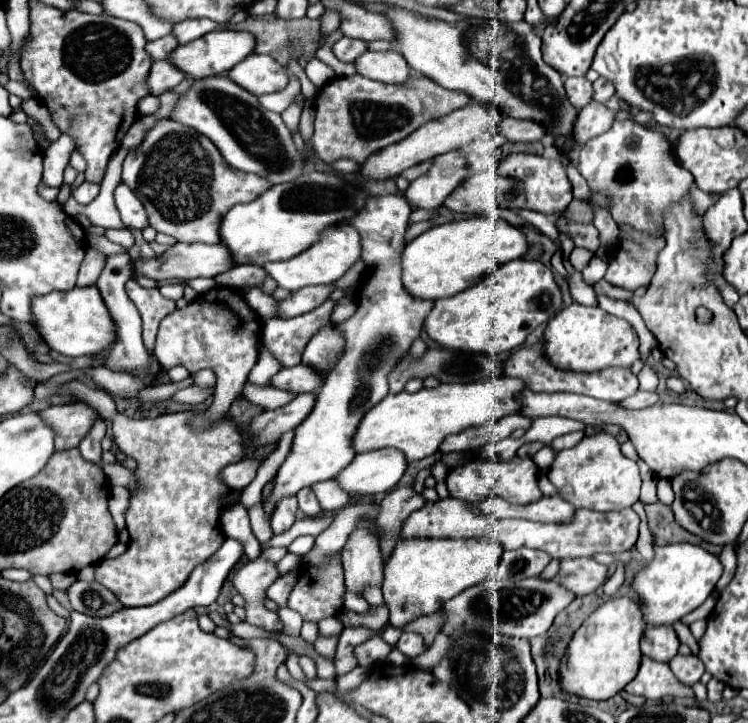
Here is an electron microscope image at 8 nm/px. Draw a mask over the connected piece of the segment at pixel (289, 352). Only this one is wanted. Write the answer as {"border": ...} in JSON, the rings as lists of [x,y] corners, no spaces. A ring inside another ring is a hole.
{"border":[[[324,301],[310,313],[292,319],[264,319],[262,343],[282,367],[294,367],[302,361],[302,353],[310,337],[330,323],[332,309],[338,301]]]}

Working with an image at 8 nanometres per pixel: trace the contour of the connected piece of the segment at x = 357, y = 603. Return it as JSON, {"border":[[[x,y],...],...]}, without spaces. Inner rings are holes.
{"border":[[[346,590],[344,595],[343,607],[347,610],[352,610],[359,614],[364,614],[366,611],[369,610],[370,605],[364,599],[364,597]]]}

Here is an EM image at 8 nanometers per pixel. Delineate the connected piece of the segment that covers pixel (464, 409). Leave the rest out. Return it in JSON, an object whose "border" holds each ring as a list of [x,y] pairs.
{"border":[[[504,377],[468,385],[442,383],[436,389],[420,389],[418,393],[388,393],[380,405],[374,405],[362,417],[352,437],[352,449],[356,453],[364,453],[382,447],[394,447],[404,453],[406,461],[420,461],[428,455],[434,455],[446,435],[516,413],[518,403],[514,401],[514,395],[522,387],[525,387],[524,381],[518,377]]]}

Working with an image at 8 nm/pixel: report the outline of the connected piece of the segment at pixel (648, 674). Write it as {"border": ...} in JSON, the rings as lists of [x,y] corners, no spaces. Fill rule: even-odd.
{"border":[[[642,657],[636,677],[624,687],[628,695],[642,695],[646,699],[664,699],[664,697],[694,697],[690,687],[678,683],[668,663],[658,663],[654,659]]]}

